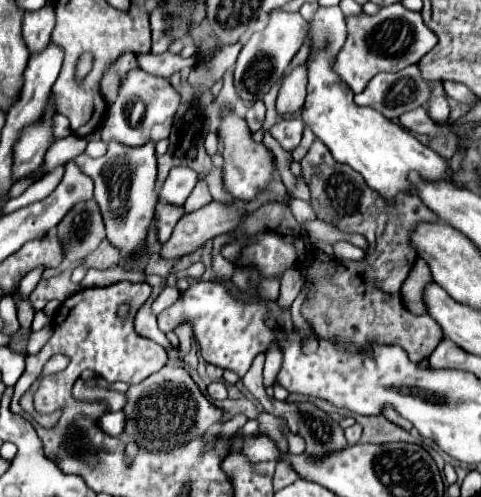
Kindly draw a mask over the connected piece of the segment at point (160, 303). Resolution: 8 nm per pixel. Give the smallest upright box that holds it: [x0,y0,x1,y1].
[153,286,181,314]

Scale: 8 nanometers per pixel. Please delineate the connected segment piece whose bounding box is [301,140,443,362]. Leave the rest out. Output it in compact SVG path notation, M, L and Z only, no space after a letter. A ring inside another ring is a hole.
M319 140L313 142L301 160L301 176L311 190L311 206L319 220L333 224L345 234L361 234L369 242L363 262L335 260L335 272L331 278L307 284L309 296L301 306L303 318L325 338L345 344L377 340L381 344L403 346L413 362L429 358L443 340L443 332L431 316L417 316L403 306L401 286L417 260L409 242L411 230L419 222L437 222L439 218L431 214L415 194L401 194L397 202L383 202L375 190L369 190L363 176L351 170L351 166L335 162L327 146Z

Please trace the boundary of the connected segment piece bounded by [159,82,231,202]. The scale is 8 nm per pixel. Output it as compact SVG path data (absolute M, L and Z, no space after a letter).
M183 82L181 88L179 88L179 94L181 94L181 104L179 104L179 110L175 114L175 122L173 122L173 130L171 130L171 136L169 136L169 150L165 156L159 158L159 178L167 176L167 172L175 166L189 166L193 168L195 172L209 172L205 182L209 184L209 190L211 190L211 196L215 200L221 200L221 202L231 202L231 194L227 194L225 186L223 186L223 174L219 170L219 166L207 156L205 148L203 148L203 140L211 128L211 114L215 110L215 96L211 92L211 88L205 88L205 86L191 86L189 82Z

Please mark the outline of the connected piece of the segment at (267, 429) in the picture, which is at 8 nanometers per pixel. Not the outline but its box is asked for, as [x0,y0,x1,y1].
[259,412,287,450]

